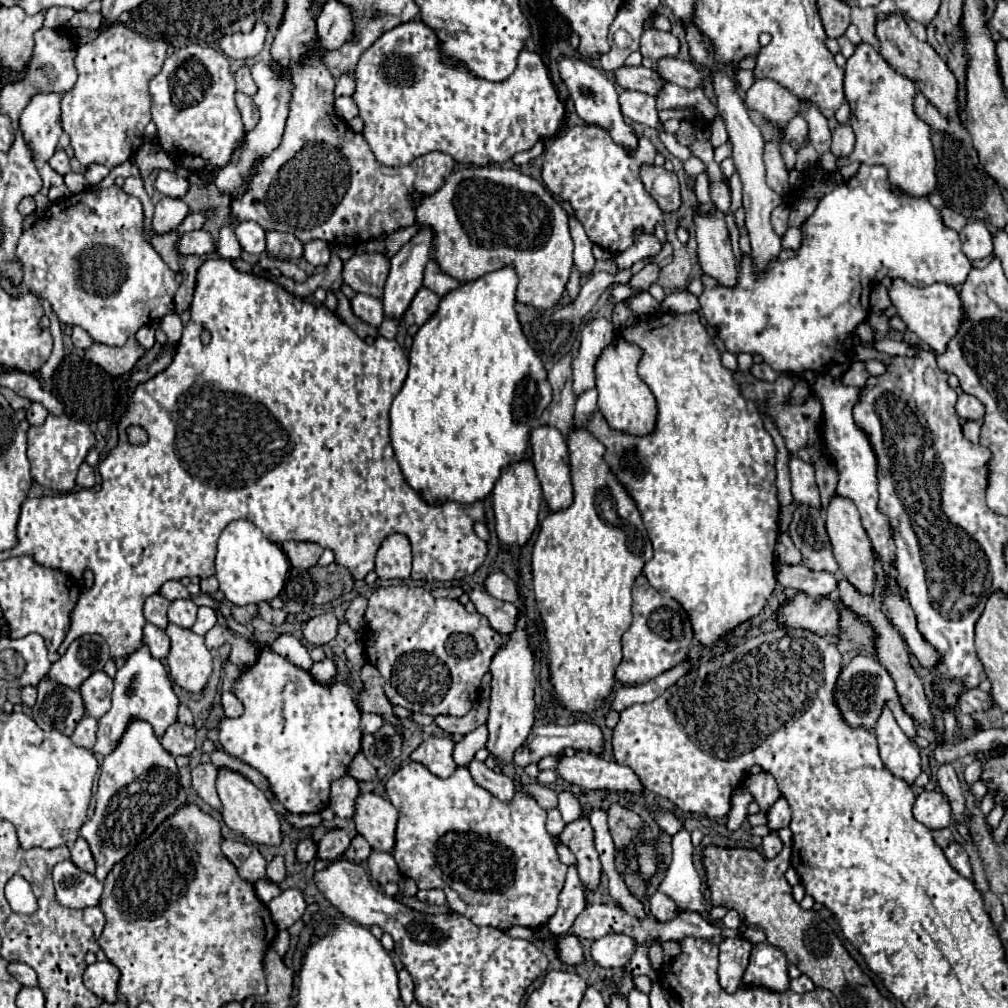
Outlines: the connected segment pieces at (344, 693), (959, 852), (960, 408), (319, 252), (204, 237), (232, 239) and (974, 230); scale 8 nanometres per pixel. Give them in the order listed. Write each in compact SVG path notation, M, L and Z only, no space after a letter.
M263 648L257 662L247 668L237 680L235 696L243 702L245 712L239 718L221 720L221 748L259 770L271 782L271 790L289 812L321 812L323 806L329 804L329 784L347 772L353 756L361 750L361 710L355 702L355 690L343 680L343 676L339 676L339 682L335 686L323 686L315 682L307 670L293 666L271 648Z
M953 842L945 848L945 856L949 860L949 864L965 878L973 878L973 872L971 872L971 864L969 864L969 856L965 852L965 848L959 844L959 842Z
M961 394L961 396L957 398L955 410L957 410L957 414L959 414L961 418L965 418L965 420L981 420L983 414L985 414L983 404L981 404L975 396L971 396L971 394Z
M313 240L313 242L305 244L305 260L311 262L313 266L327 264L329 262L329 254L331 254L331 250L323 240Z
M193 230L193 232L179 236L177 246L179 246L179 252L185 256L189 254L203 256L203 254L215 252L215 240L207 230Z
M231 222L225 228L221 228L219 240L217 240L217 254L223 256L223 258L229 258L229 260L241 256L241 246L237 242L237 236L235 236L233 228L235 228L235 222Z
M969 222L961 232L959 240L963 244L963 252L969 260L981 260L993 252L991 232L983 222Z

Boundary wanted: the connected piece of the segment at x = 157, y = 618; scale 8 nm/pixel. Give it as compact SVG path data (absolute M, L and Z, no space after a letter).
M153 594L145 600L145 608L143 608L143 614L147 618L147 622L155 624L157 628L167 628L169 620L167 620L167 610L169 610L169 600L165 600L161 594Z

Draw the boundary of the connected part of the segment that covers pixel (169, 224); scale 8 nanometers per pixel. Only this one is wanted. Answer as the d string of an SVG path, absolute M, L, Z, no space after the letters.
M163 196L157 204L155 204L155 212L153 212L153 230L163 234L167 230L177 230L179 222L189 214L189 208L183 200L179 198L169 198Z

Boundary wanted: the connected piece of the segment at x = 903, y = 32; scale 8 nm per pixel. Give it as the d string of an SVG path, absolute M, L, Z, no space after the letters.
M889 14L883 20L875 22L875 36L881 44L881 56L887 60L887 64L901 76L913 80L919 90L927 96L927 100L939 108L939 112L945 118L953 118L959 120L959 112L957 112L957 80L953 76L953 72L947 68L947 64L937 56L937 52L927 44L927 42L919 42L913 32L909 30L907 22L903 20L903 16L899 14Z

